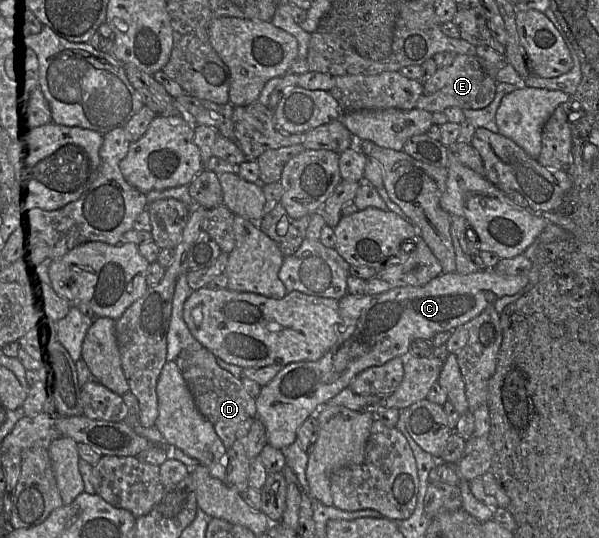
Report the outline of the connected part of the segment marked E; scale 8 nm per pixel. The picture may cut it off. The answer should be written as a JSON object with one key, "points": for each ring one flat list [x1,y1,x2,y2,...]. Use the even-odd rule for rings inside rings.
{"points":[[459,54,450,66,438,68,422,86,416,108,444,113,449,107,479,110,489,106,495,97,497,82,487,74,477,56]]}

